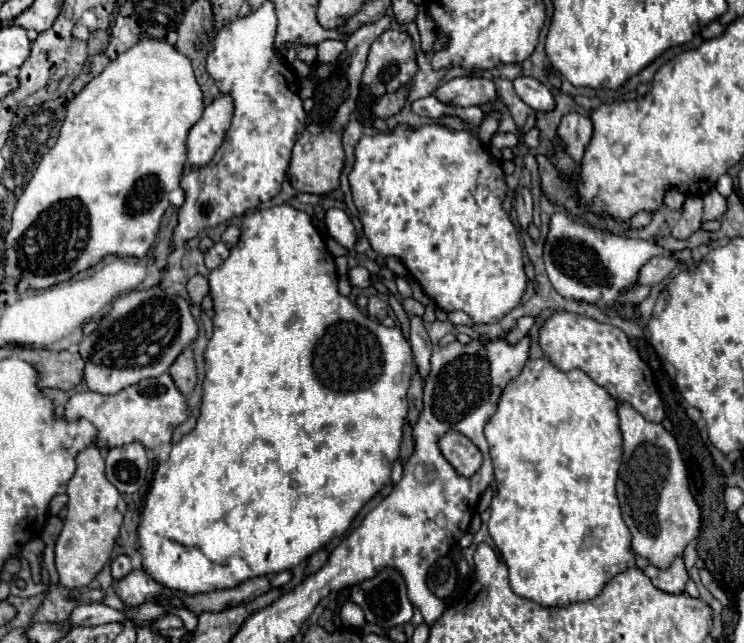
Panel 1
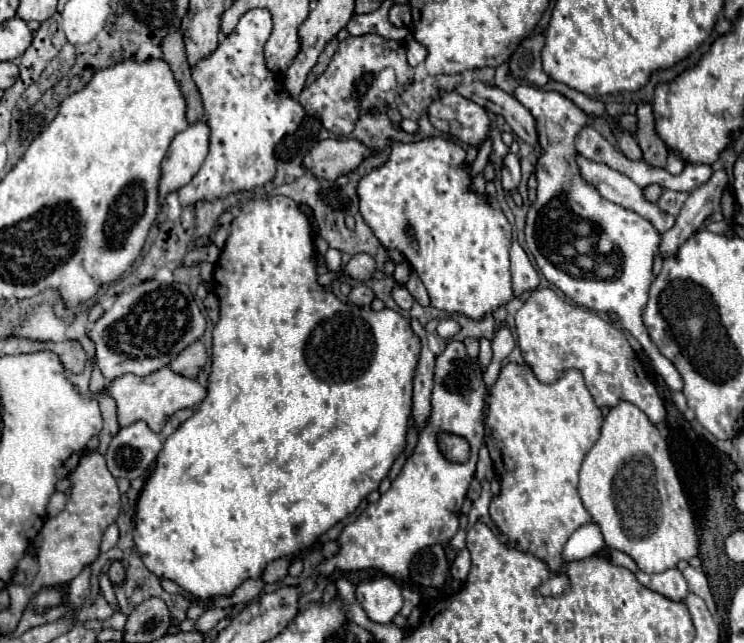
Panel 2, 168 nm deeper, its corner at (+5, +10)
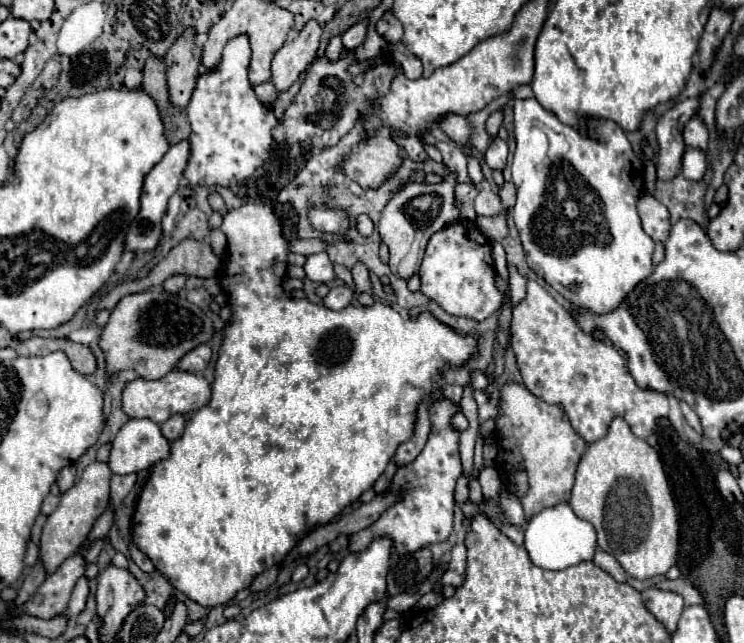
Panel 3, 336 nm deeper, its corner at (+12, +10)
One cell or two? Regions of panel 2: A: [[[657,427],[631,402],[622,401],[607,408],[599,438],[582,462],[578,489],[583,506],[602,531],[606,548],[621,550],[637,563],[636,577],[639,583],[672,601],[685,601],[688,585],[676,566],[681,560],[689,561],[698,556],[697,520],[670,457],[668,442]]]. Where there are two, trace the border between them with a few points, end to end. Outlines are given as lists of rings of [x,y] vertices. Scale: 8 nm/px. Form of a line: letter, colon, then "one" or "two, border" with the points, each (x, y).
A: two, border (675, 567), (658, 572), (638, 569)

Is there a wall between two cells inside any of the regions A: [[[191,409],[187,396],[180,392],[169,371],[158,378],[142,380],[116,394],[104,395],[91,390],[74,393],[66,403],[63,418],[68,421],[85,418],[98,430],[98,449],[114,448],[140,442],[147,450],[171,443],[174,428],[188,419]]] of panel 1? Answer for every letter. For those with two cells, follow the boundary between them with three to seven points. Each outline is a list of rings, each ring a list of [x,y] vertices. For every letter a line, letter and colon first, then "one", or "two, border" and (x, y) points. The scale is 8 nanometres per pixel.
A: one

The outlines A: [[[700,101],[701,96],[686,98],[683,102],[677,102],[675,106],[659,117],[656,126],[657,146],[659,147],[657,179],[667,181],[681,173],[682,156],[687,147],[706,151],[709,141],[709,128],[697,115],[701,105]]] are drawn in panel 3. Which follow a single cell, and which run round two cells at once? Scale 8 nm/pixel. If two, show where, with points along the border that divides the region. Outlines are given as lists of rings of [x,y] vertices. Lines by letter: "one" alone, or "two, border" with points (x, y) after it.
A: two, border (696, 115), (685, 124), (682, 130), (683, 142), (687, 146)

